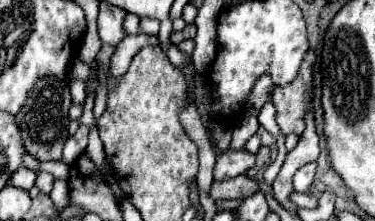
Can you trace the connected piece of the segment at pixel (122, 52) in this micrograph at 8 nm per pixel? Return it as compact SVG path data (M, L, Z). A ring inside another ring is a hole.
M141 33L131 35L131 37L125 37L117 45L117 51L111 57L111 75L123 77L125 71L127 71L127 67L129 67L129 63L131 63L131 59L133 59L133 55L135 55L135 51L139 51L145 45L157 45L157 37L147 39Z

